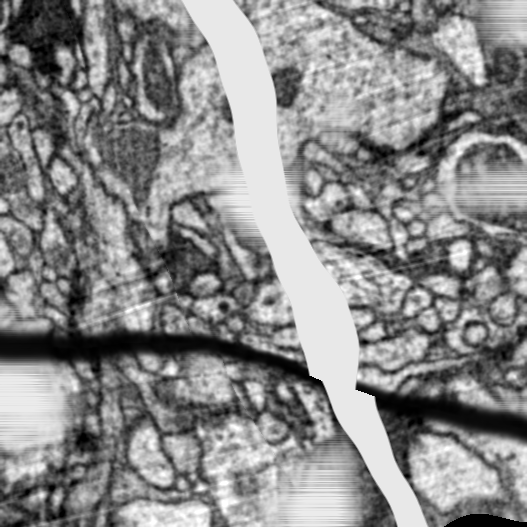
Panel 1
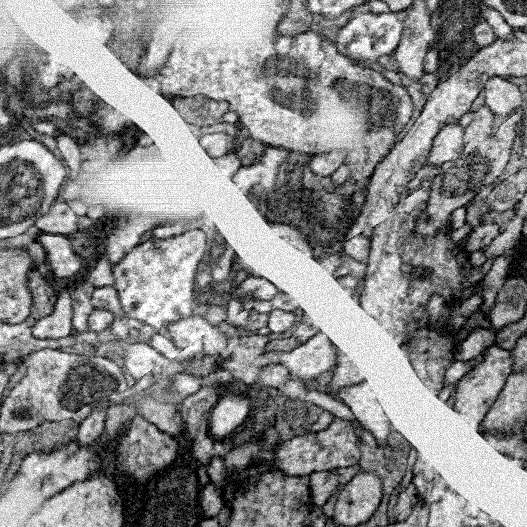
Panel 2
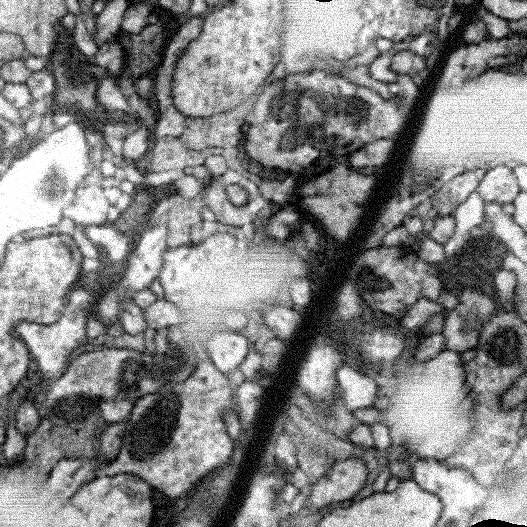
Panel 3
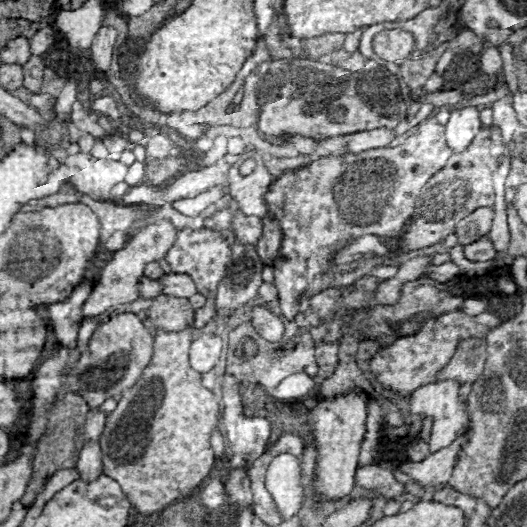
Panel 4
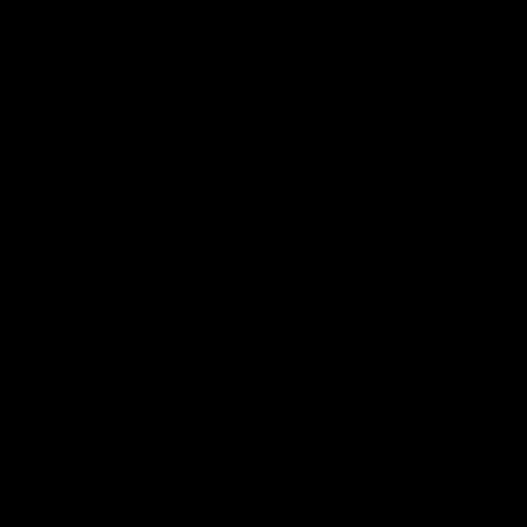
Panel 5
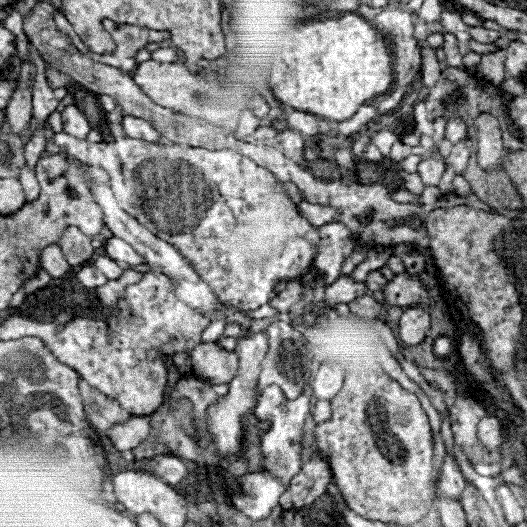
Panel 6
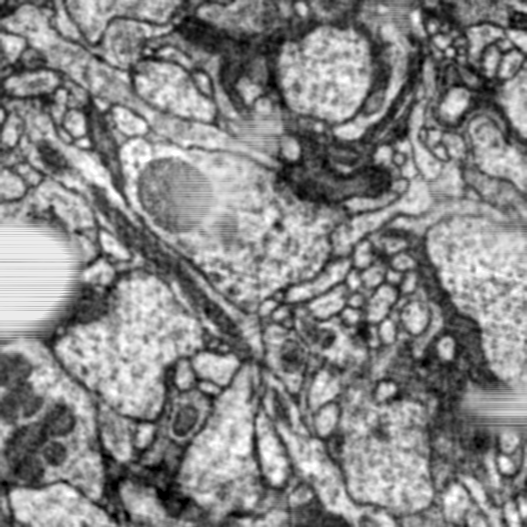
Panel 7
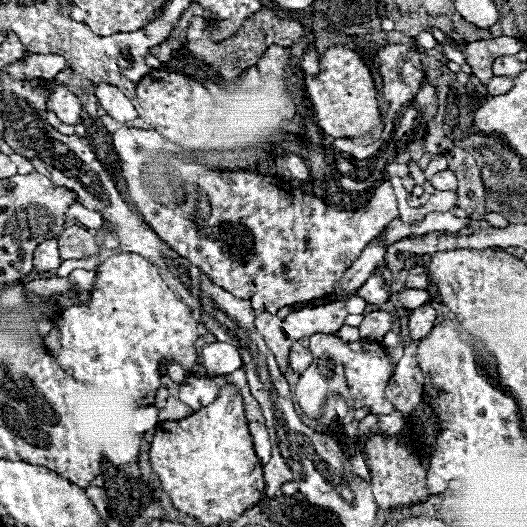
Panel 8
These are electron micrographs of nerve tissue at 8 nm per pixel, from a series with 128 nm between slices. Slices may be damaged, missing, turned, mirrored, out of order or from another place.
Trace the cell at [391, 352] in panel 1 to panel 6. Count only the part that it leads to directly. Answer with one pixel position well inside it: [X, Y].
[327, 381]

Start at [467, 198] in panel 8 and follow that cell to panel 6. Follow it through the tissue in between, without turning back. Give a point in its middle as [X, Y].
[455, 131]

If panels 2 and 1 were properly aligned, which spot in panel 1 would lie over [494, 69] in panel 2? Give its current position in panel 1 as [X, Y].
[8, 87]

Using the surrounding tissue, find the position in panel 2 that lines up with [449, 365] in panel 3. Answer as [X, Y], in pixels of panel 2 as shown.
[485, 359]

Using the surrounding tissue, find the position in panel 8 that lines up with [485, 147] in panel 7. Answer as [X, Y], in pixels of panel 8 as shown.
[493, 161]

